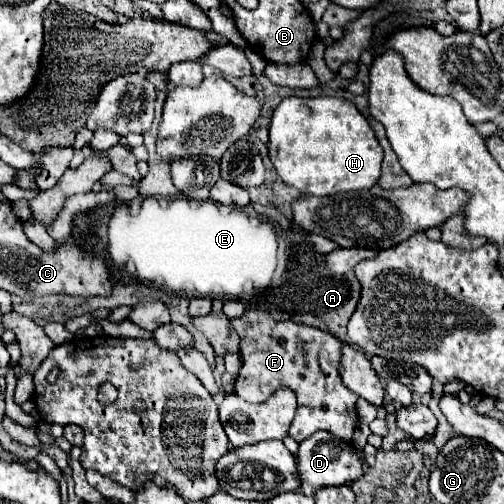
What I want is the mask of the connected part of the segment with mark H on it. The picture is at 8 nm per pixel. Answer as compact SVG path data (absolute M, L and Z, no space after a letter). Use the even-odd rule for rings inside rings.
M320 96L320 98L284 98L272 118L268 128L268 156L278 172L278 176L288 184L298 188L302 194L332 196L336 192L352 192L372 188L380 176L382 148L370 128L368 120L358 112L358 108L346 98Z

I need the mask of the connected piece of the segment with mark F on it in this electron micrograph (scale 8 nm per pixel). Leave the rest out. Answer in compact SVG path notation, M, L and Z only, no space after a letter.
M248 310L244 316L234 318L232 326L240 336L240 354L244 358L244 366L234 382L234 394L246 402L264 402L280 386L286 386L298 400L296 416L288 430L290 438L302 442L318 430L328 430L340 440L352 440L358 424L358 396L342 384L338 372L342 340L314 326L296 324L292 320L278 322L262 310Z

